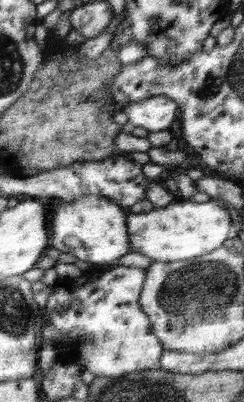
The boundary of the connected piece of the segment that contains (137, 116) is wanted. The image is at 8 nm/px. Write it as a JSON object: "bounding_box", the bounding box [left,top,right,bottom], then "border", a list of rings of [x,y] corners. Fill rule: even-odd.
{"bounding_box":[122,96,178,132],"border":[[[165,96],[148,97],[142,101],[125,103],[122,110],[132,126],[144,127],[149,132],[170,129],[172,121],[176,120],[178,104]]]}

